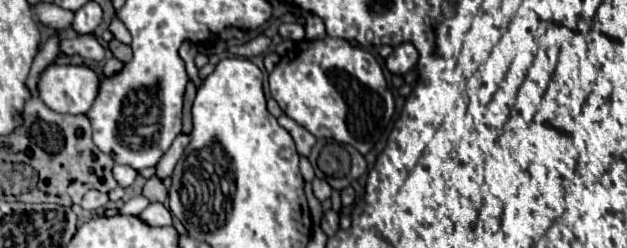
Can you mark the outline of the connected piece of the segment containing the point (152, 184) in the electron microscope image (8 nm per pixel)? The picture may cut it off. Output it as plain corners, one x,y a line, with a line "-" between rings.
151,176
143,186
143,196
149,202
165,202
167,200
167,188
163,186
163,180
159,176

